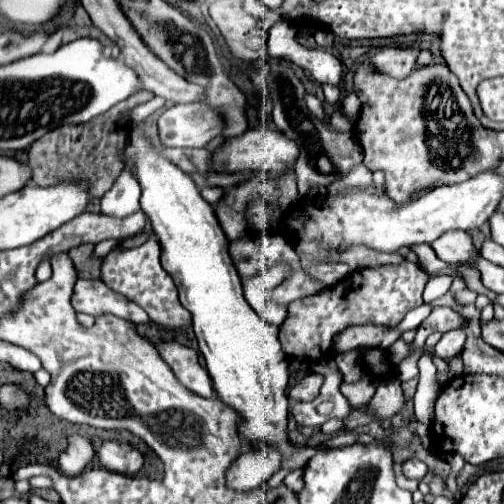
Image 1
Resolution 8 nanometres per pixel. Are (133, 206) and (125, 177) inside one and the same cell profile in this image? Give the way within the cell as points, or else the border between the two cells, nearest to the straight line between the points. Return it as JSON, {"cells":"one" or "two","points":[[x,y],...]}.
{"cells":"one","points":[[129,192]]}

